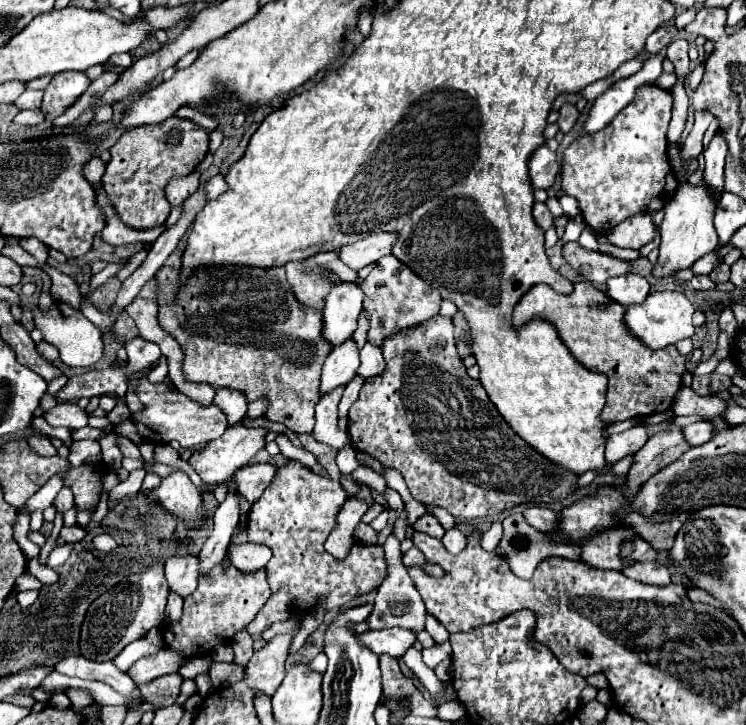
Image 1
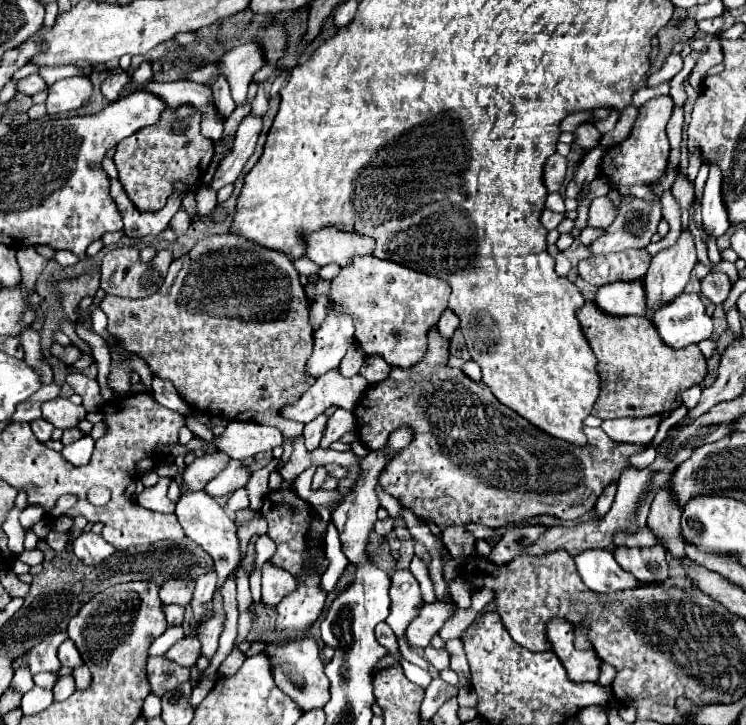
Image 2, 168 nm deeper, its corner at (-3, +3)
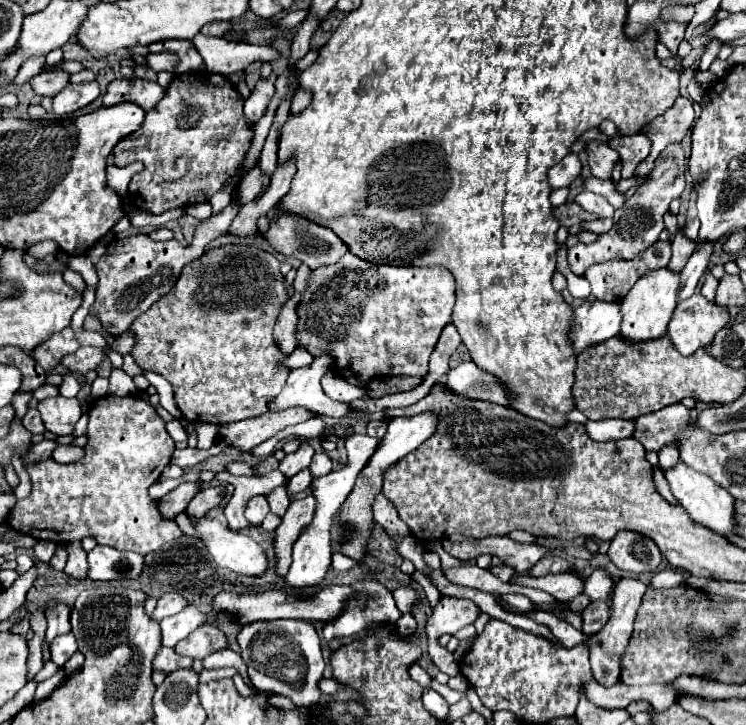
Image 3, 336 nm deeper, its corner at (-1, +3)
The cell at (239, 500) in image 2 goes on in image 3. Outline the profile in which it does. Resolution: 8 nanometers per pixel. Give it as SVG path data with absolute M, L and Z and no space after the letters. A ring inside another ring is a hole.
M254 495L254 497L246 503L246 519L248 519L254 527L258 527L268 513L270 513L270 507L268 507L268 501L266 501L266 495Z

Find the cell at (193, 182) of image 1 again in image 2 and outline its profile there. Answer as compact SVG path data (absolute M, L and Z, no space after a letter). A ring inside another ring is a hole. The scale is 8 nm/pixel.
M112 181L112 199L116 201L122 217L124 217L124 231L128 237L146 237L146 235L158 235L162 233L170 219L174 217L174 213L180 209L180 201L184 199L184 195L188 195L190 191L186 187L174 189L172 197L168 199L166 207L156 211L156 213L142 213L136 209L136 205L130 201L130 197L126 195L124 187L120 185L120 181Z

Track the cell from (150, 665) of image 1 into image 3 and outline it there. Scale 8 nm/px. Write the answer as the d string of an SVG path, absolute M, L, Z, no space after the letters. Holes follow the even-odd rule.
M202 625L202 629L196 629L190 637L182 639L174 651L178 655L184 655L184 657L190 657L190 659L198 659L202 661L204 657L208 657L210 653L218 651L218 649L224 649L228 647L228 639L226 635L214 627L214 625Z

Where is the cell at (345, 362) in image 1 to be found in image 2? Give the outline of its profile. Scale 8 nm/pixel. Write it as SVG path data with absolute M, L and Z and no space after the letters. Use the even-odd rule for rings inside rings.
M334 369L316 379L316 383L308 391L304 391L296 403L284 407L282 415L286 419L300 421L306 425L308 421L322 415L328 407L354 411L360 397L364 397L364 391L368 389L368 385L364 383L364 377L346 379L340 375L338 369Z

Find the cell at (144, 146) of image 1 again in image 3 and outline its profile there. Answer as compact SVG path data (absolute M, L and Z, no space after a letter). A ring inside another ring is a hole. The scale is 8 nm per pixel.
M194 71L174 77L164 99L146 113L142 127L114 147L118 167L134 161L144 165L144 171L132 175L128 185L128 201L134 207L164 213L174 207L204 203L222 189L226 179L238 173L254 133L246 129L238 91L224 75L212 75L216 73ZM170 175L176 175L176 179Z

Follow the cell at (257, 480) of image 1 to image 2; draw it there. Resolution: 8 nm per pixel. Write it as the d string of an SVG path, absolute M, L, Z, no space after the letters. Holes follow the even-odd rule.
M230 461L220 473L218 477L214 477L208 485L206 485L206 493L210 497L224 497L228 493L234 493L236 489L244 487L248 483L250 473L240 465L240 461Z

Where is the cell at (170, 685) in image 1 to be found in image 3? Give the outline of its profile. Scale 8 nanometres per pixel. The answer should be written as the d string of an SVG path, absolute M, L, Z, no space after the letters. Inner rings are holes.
M162 647L154 659L154 669L162 671L164 675L170 675L174 669L190 669L192 661L188 657L180 657L174 653L174 649Z

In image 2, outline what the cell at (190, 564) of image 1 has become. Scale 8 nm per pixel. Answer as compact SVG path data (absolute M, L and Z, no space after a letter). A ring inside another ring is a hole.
M172 579L162 585L160 599L164 605L188 605L192 601L194 581L192 579Z

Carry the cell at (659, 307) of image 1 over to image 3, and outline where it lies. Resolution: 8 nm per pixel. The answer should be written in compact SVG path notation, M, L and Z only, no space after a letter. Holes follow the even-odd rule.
M696 293L676 305L666 335L670 337L678 353L692 355L696 349L710 345L714 341L714 335L728 321L730 315L724 307Z

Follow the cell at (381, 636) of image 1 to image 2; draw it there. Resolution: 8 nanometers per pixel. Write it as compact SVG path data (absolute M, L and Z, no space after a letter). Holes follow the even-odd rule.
M446 593L446 599L436 599L434 603L428 603L422 607L420 615L408 625L406 637L408 643L416 649L424 649L430 645L432 637L438 635L438 631L444 627L444 623L456 613L456 605L450 599L450 593Z

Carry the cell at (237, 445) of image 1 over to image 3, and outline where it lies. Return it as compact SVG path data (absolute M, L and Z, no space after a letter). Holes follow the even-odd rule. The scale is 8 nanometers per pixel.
M184 481L184 483L180 483L176 489L172 489L168 495L162 497L158 511L162 513L162 517L174 519L174 515L186 511L190 499L192 499L198 491L200 491L200 481L196 481L196 483Z

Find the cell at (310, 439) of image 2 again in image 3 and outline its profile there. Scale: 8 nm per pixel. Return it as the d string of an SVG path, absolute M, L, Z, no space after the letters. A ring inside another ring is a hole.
M304 441L304 443L298 447L298 451L288 453L288 455L280 461L280 471L282 471L286 477L292 477L292 475L296 475L298 471L302 471L302 469L306 469L306 467L310 465L312 455L314 455L314 447L312 447L308 441Z

